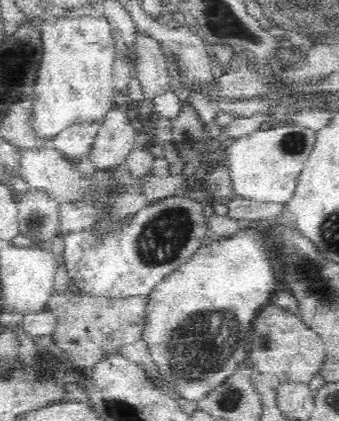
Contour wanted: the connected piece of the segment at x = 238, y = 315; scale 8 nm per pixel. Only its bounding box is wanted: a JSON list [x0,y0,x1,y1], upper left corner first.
[142,226,278,402]

